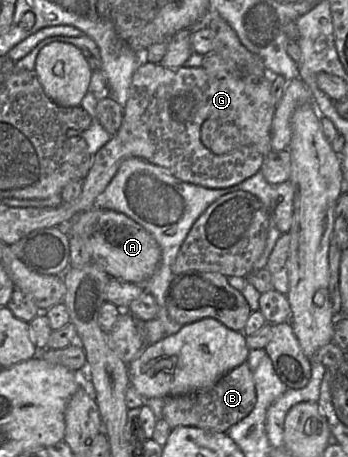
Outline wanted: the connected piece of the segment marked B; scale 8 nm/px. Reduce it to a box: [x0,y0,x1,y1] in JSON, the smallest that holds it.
[162,361,256,432]

